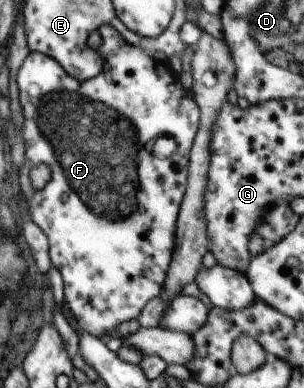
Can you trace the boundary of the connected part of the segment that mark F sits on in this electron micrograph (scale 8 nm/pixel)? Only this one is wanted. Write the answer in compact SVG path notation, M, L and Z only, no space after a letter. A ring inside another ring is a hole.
M110 25L100 27L98 35L100 35L100 45L95 51L98 51L100 57L104 59L104 65L102 65L102 71L98 75L87 81L73 79L66 72L63 72L63 68L54 59L42 55L42 53L29 51L22 65L20 65L16 74L16 84L19 93L18 101L24 119L21 125L22 139L24 139L22 141L24 157L22 157L17 181L20 192L28 203L28 211L30 211L32 221L42 229L42 233L46 237L50 265L59 272L62 280L64 305L68 307L68 311L72 313L72 317L82 331L94 335L96 339L102 339L108 331L116 329L116 326L120 323L130 321L130 319L137 320L140 311L147 306L147 303L159 297L160 291L164 291L164 279L167 279L168 271L171 270L171 262L178 242L176 223L178 222L179 207L182 205L183 196L186 194L188 186L188 155L189 151L192 150L192 143L199 127L200 115L198 105L194 103L190 93L182 89L178 78L172 73L167 62L154 60L152 55L147 54L142 49L126 45L124 39L118 35L118 31L114 31ZM164 130L168 135L174 135L176 151L170 157L156 159L148 151L148 146L156 139L158 133ZM36 165L46 165L48 171L50 171L50 179L42 189L34 189L28 178L30 169L36 167Z

